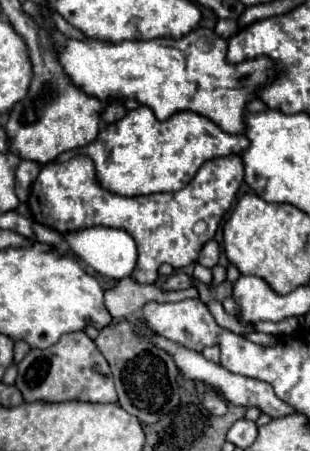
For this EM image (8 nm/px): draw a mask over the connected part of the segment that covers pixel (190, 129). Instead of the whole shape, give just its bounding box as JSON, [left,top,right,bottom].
[82,106,248,196]

